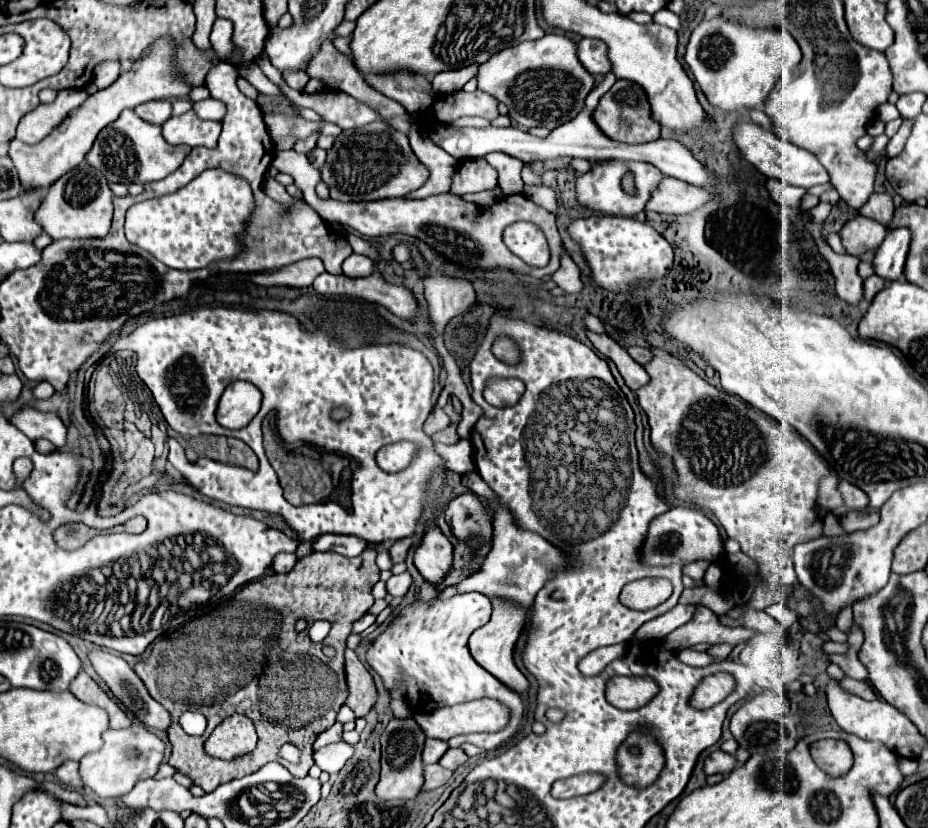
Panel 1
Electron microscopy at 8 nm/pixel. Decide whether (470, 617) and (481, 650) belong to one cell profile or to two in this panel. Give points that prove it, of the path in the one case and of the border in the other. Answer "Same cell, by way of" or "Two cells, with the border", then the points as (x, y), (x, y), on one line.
Two cells, with the border (491, 616), (486, 625), (483, 625), (471, 635), (468, 642), (469, 651), (473, 659), (477, 661), (480, 667), (486, 669)

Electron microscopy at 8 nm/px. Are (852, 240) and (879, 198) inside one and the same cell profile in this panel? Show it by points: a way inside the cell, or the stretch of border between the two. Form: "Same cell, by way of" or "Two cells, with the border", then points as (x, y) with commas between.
Two cells, with the border (859, 214), (870, 218), (870, 220), (878, 221), (881, 225), (884, 225), (886, 228), (889, 229)

